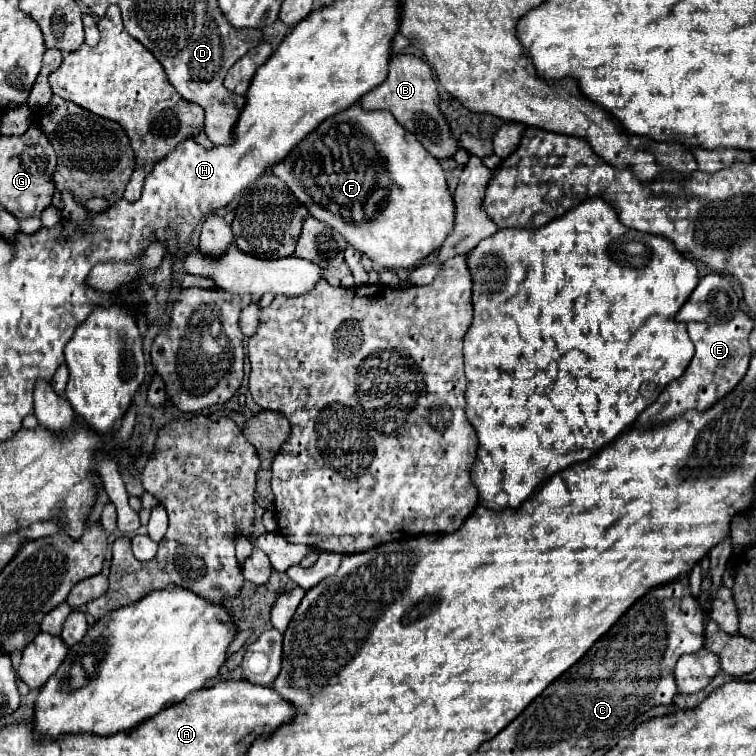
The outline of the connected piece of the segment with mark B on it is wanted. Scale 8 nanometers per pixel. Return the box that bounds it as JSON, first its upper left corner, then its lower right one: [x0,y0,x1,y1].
[361,55,457,159]

